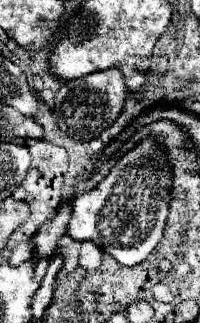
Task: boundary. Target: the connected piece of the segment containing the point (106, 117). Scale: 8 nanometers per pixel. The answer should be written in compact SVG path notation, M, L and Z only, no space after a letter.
M115 68L87 74L79 80L65 82L55 94L53 112L57 114L57 126L73 140L89 142L99 138L105 128L109 128L123 112L127 98L127 88L123 84L123 74Z

